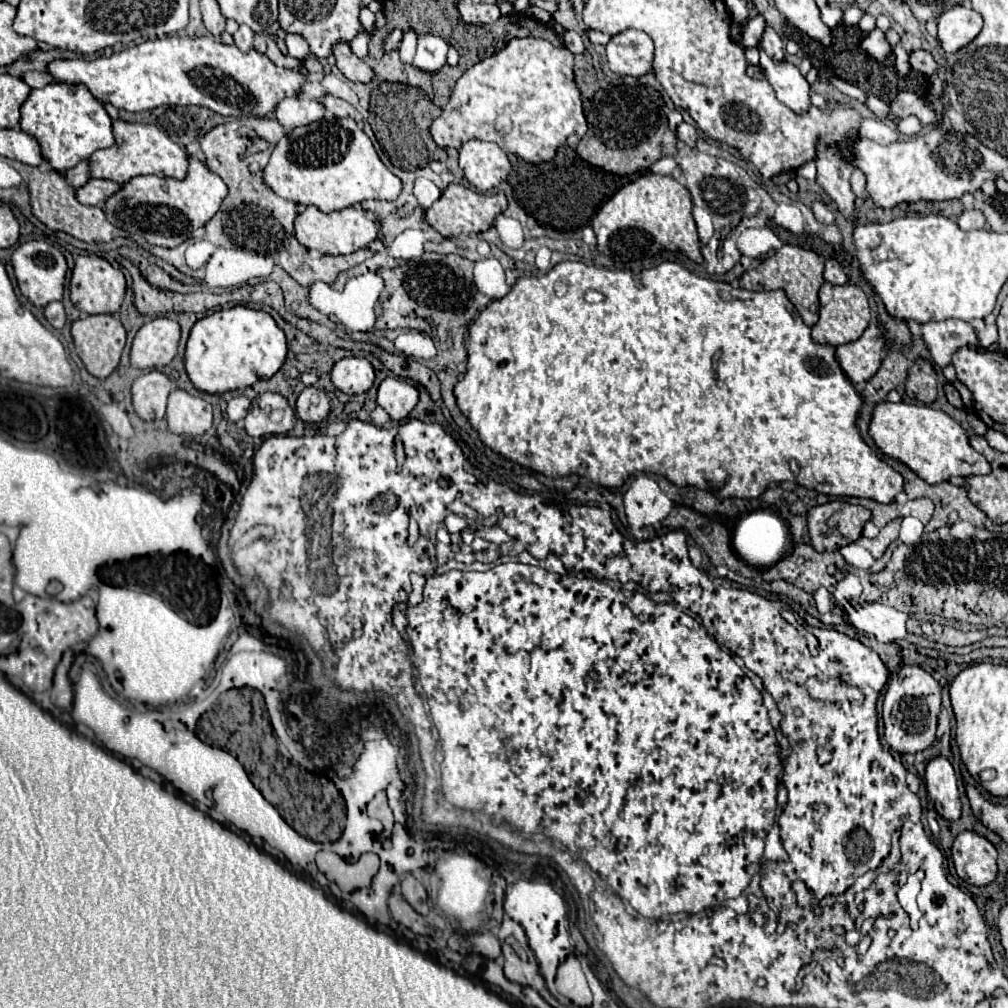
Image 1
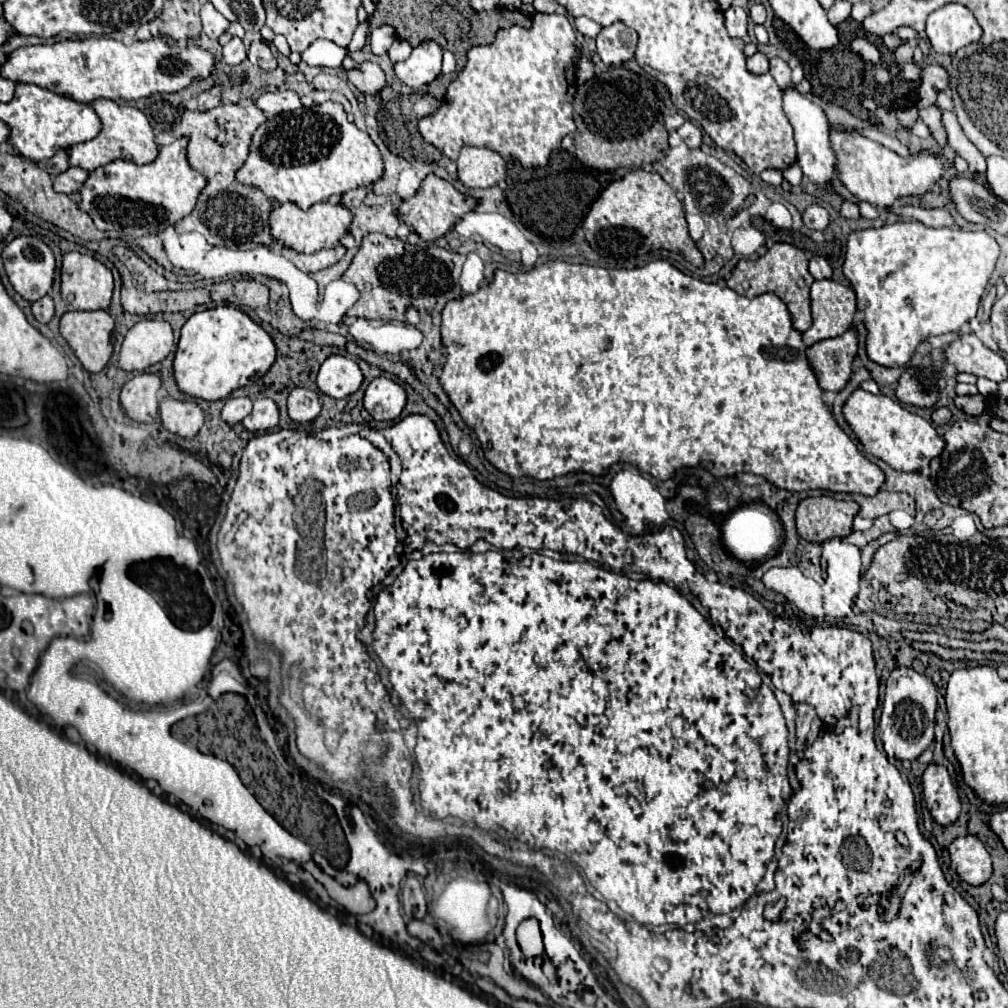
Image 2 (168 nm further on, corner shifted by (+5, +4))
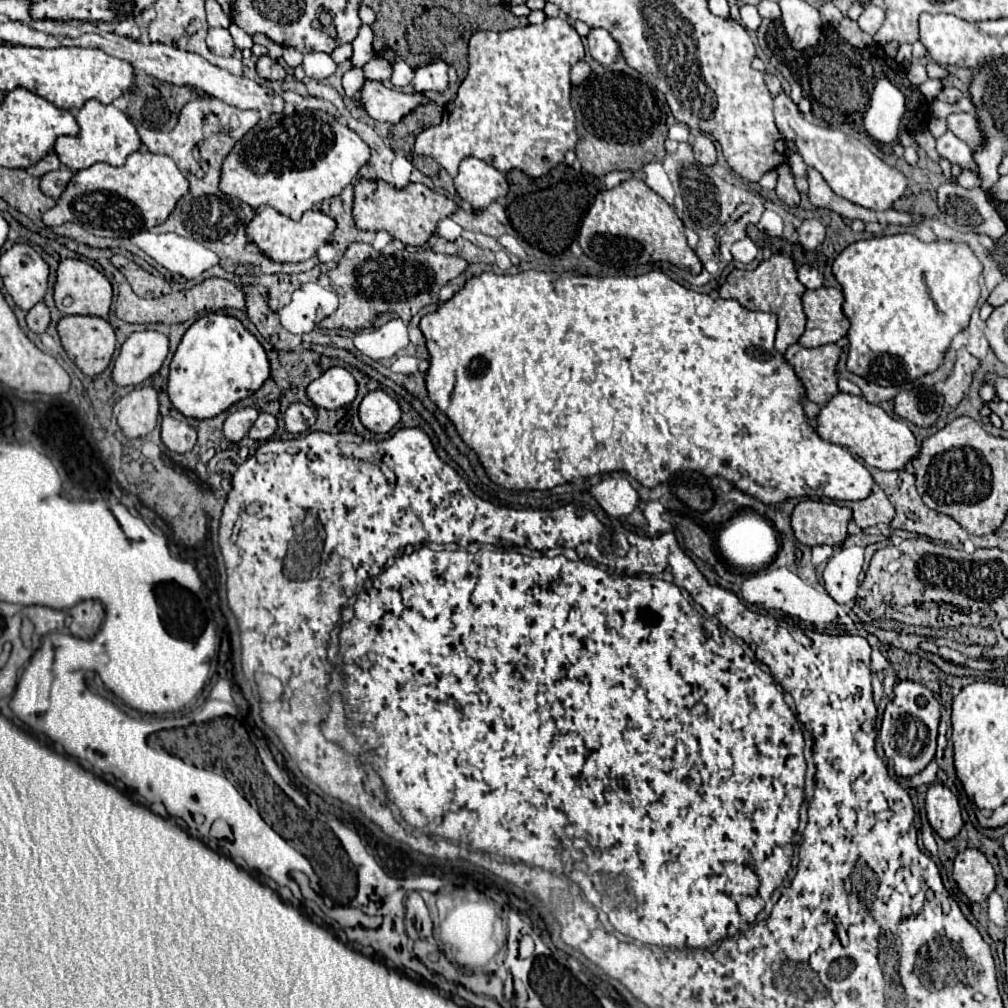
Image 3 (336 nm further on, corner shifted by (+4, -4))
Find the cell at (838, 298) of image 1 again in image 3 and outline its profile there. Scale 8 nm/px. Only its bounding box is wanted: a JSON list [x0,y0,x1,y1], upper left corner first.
[799,288,849,348]

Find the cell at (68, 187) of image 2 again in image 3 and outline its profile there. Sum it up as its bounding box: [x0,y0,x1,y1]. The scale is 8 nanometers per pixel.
[41,168,73,198]

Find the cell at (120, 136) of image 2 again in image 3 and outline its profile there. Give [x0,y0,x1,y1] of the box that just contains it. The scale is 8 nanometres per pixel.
[55,100,141,170]

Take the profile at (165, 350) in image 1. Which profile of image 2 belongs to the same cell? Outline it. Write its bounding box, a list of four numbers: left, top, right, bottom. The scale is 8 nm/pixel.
[118,320,172,372]

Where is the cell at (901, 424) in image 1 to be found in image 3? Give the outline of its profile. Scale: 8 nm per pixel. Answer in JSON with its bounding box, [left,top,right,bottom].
[817,392,919,470]

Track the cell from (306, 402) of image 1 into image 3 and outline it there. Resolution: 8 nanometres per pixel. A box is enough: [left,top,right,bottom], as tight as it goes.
[285,402,317,434]

